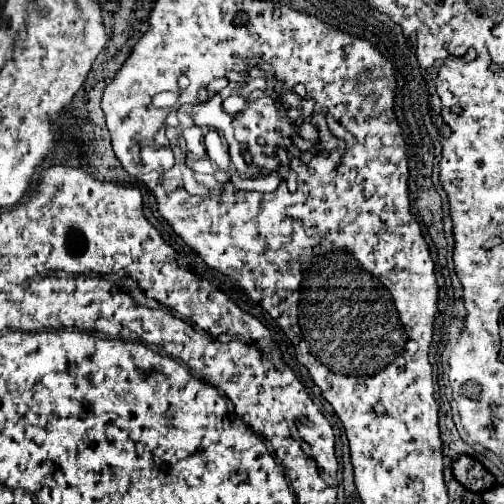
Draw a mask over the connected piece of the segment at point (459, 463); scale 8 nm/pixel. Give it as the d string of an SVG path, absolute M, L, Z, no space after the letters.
M462 455L460 459L454 461L452 473L466 489L470 489L474 493L484 493L496 485L494 475L490 471L486 471L486 467L480 461L476 461L468 455Z

